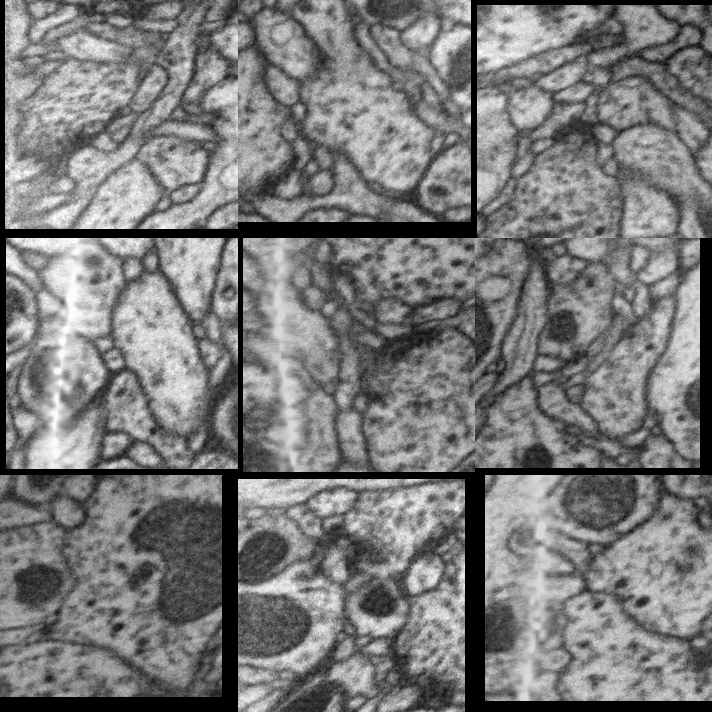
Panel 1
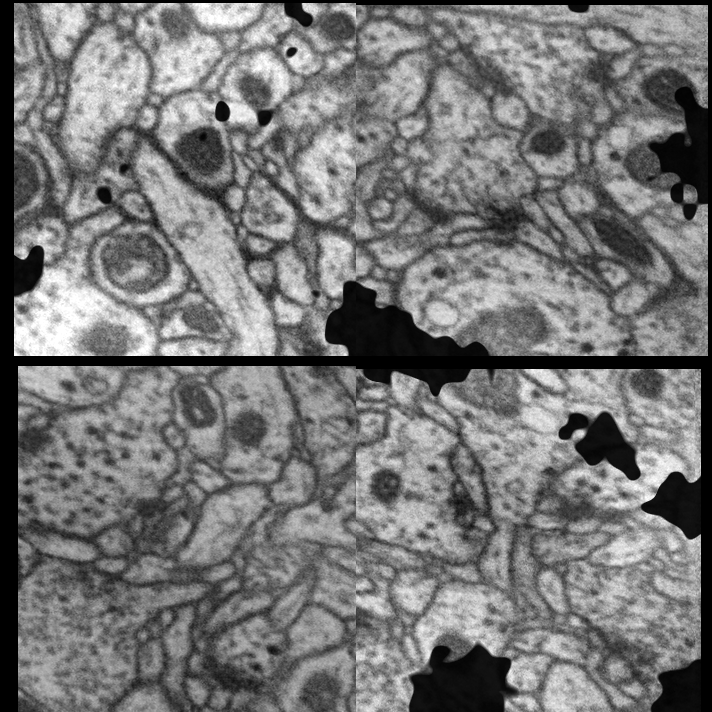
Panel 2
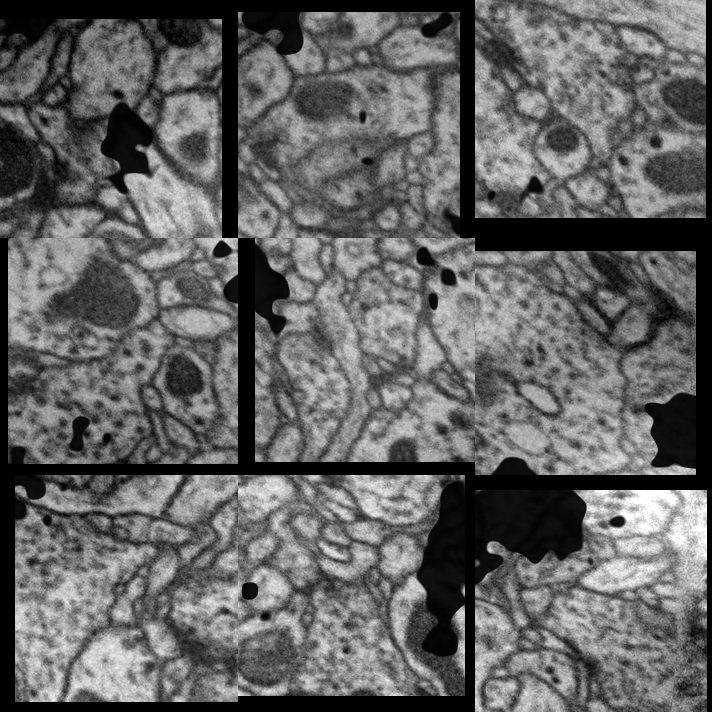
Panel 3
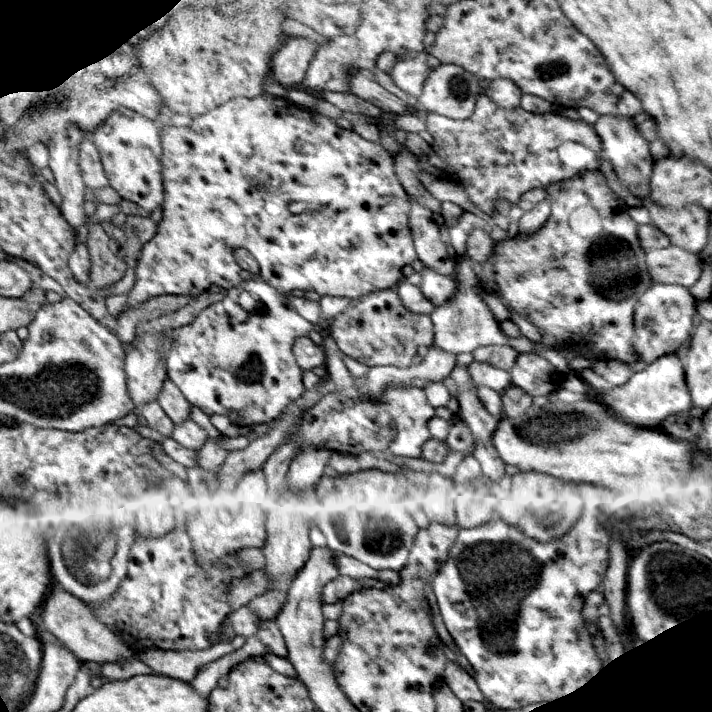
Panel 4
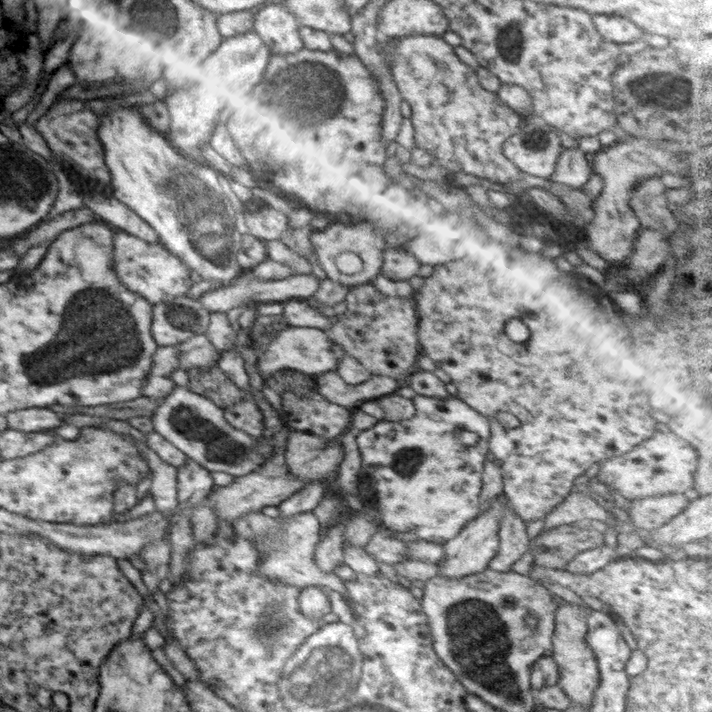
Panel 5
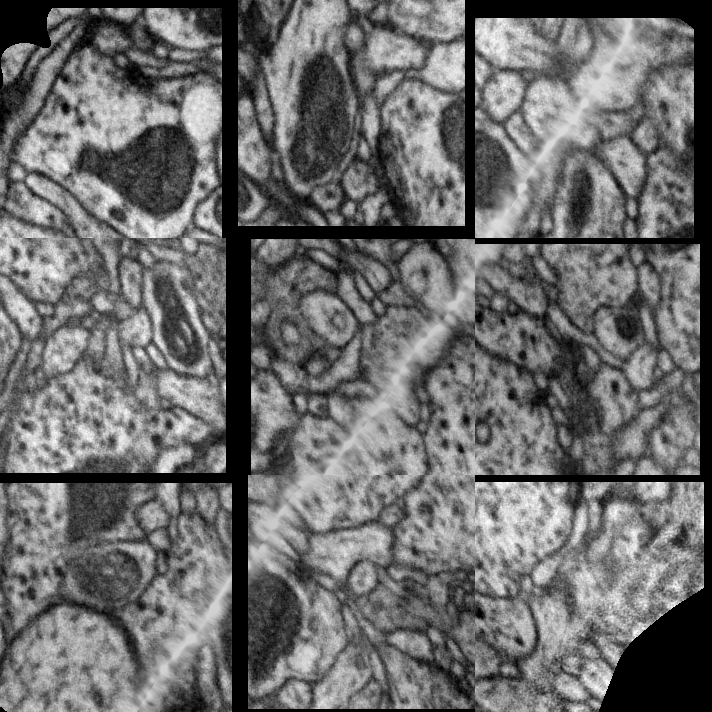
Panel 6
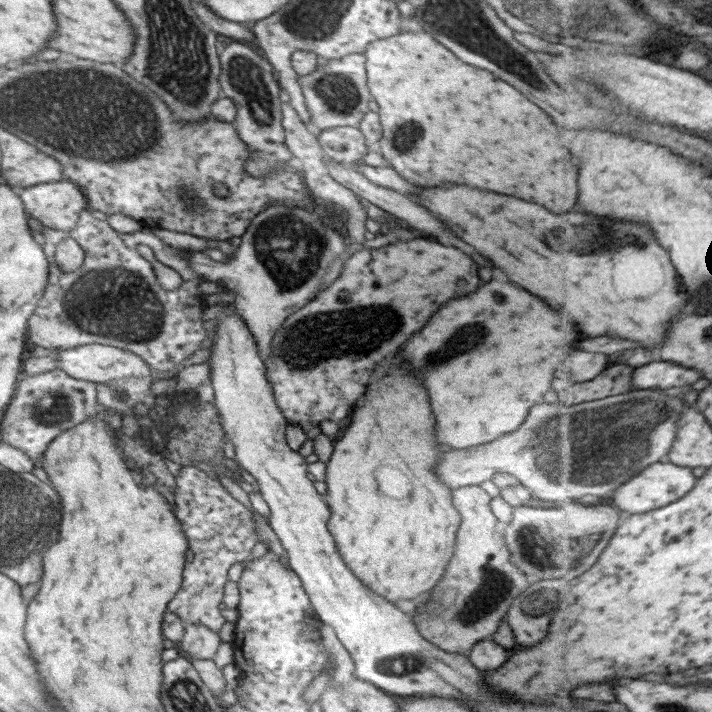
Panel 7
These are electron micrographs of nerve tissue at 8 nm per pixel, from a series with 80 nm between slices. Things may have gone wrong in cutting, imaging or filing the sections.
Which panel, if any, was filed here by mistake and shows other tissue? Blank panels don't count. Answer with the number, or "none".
7

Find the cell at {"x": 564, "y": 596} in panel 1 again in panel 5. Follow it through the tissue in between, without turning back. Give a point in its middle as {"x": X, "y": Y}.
{"x": 196, "y": 354}

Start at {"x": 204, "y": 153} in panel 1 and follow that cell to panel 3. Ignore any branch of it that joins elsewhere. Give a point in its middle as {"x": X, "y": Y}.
{"x": 500, "y": 694}

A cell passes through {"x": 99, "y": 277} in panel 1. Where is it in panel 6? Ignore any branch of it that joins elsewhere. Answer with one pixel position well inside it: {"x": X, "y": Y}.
{"x": 433, "y": 1}

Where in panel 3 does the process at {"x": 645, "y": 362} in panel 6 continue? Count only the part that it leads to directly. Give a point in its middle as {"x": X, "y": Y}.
{"x": 590, "y": 191}

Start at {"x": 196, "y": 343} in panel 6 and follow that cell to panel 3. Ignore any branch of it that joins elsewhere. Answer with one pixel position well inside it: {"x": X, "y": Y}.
{"x": 185, "y": 380}

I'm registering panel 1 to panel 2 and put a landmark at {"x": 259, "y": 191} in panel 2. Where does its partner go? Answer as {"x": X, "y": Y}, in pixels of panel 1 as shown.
{"x": 461, "y": 162}

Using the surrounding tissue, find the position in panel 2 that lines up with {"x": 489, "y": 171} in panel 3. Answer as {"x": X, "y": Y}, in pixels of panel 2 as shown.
{"x": 474, "y": 182}

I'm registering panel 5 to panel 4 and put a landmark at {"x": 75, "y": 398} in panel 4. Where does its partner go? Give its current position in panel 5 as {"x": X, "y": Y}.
{"x": 465, "y": 635}

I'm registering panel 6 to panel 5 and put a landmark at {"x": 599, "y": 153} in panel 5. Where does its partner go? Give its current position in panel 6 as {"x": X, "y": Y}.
{"x": 668, "y": 378}

